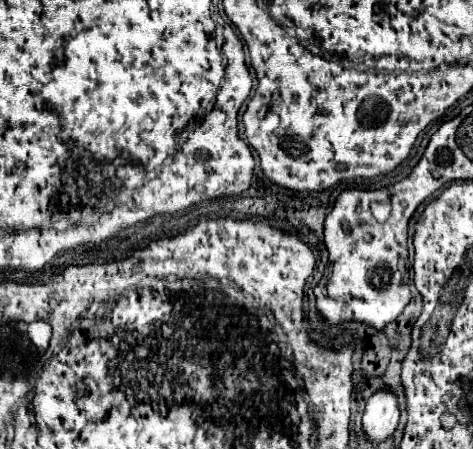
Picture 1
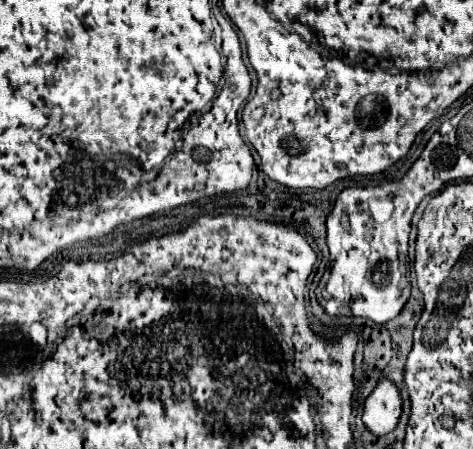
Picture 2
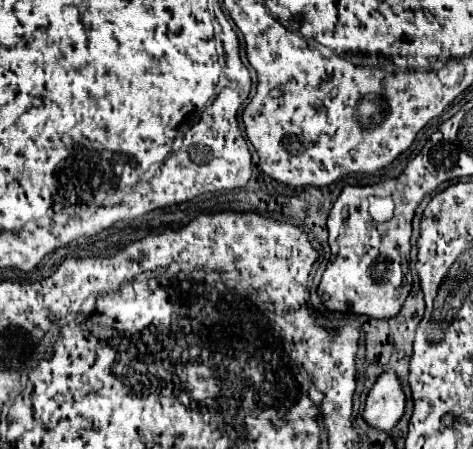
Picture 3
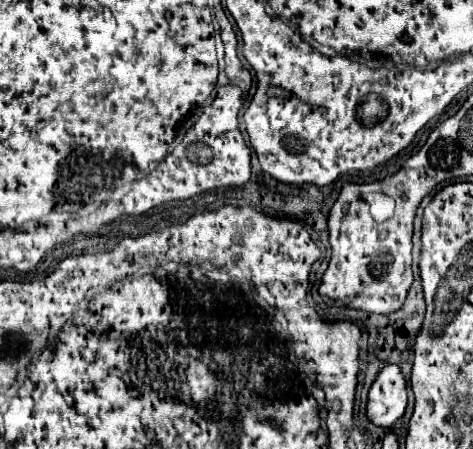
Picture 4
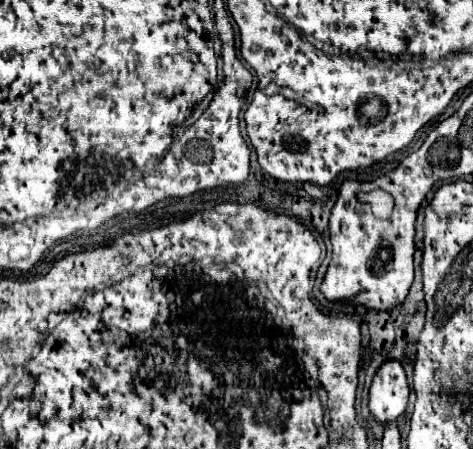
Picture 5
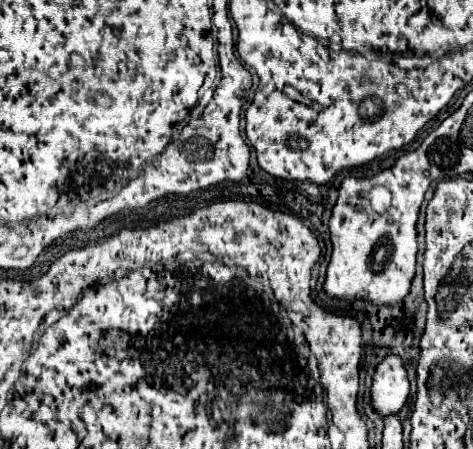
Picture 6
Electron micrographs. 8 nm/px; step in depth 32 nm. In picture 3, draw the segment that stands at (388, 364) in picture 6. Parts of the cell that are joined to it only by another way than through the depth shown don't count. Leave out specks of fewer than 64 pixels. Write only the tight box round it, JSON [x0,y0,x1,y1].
[364,368,406,432]

